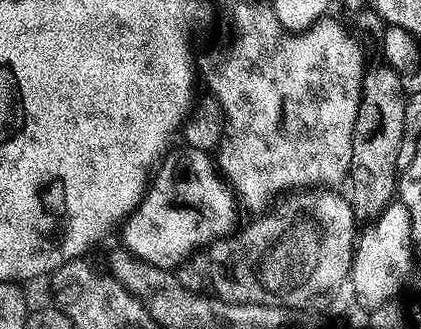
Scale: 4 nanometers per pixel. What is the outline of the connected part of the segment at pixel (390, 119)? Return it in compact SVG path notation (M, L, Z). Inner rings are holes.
M390 66L368 67L361 85L359 110L352 125L351 164L347 175L347 197L352 219L360 224L376 221L396 195L399 143L403 134L405 96L401 94L402 77Z

